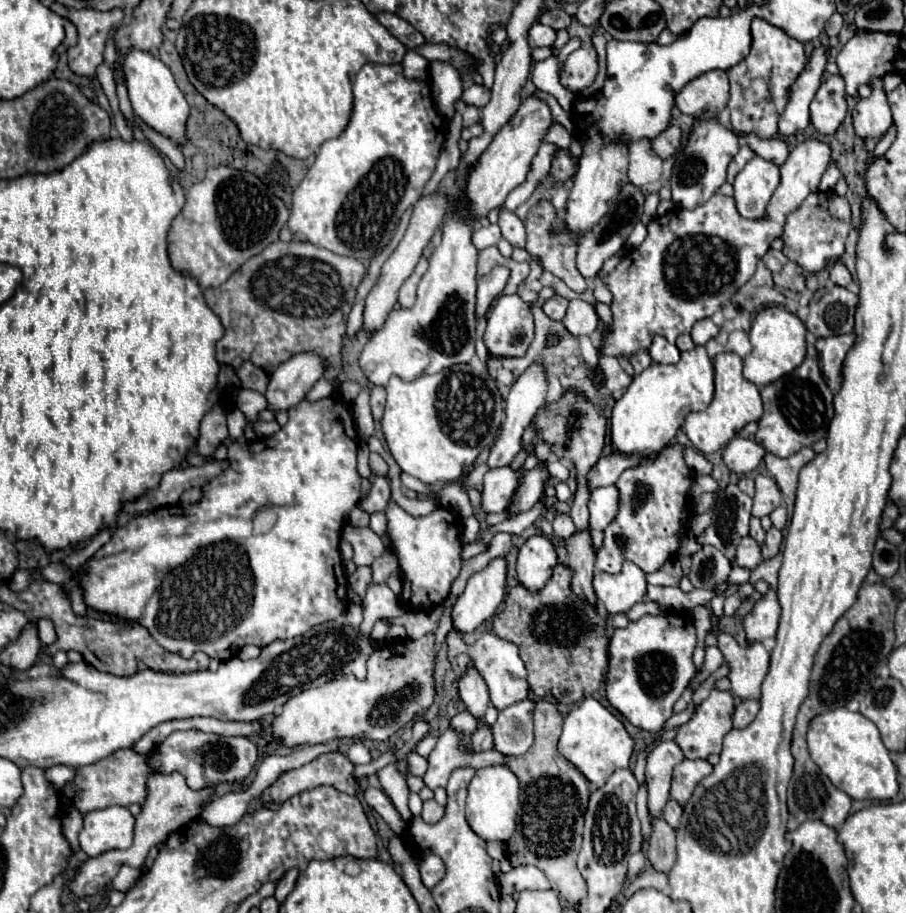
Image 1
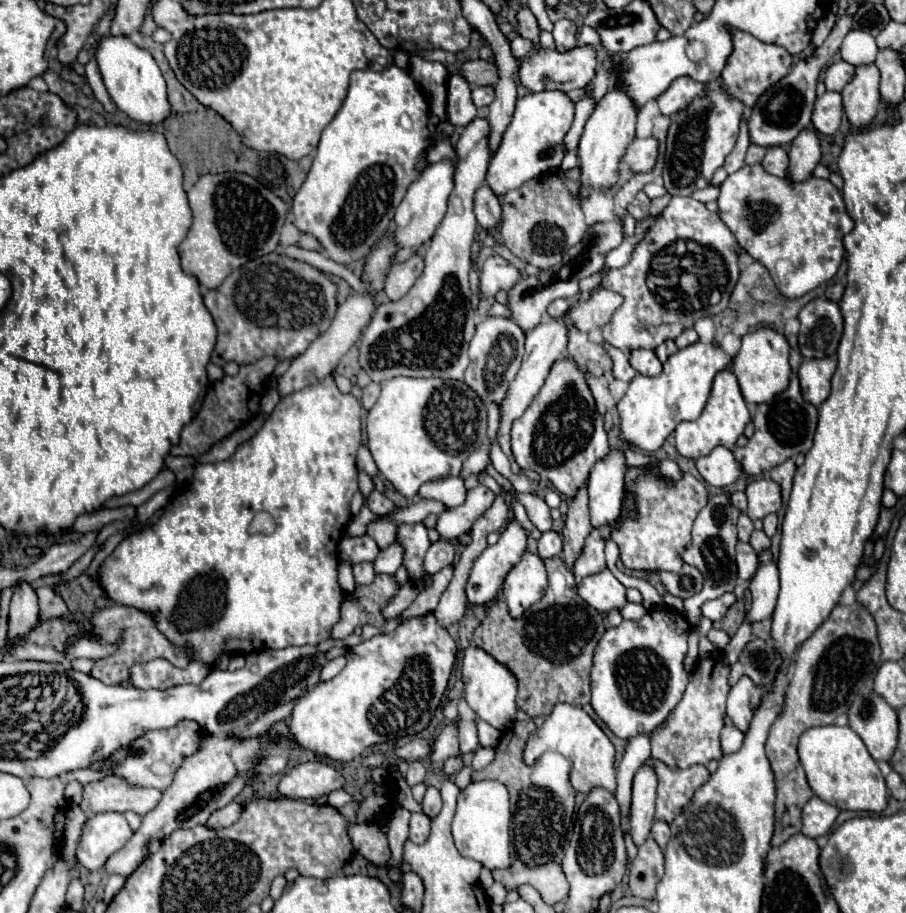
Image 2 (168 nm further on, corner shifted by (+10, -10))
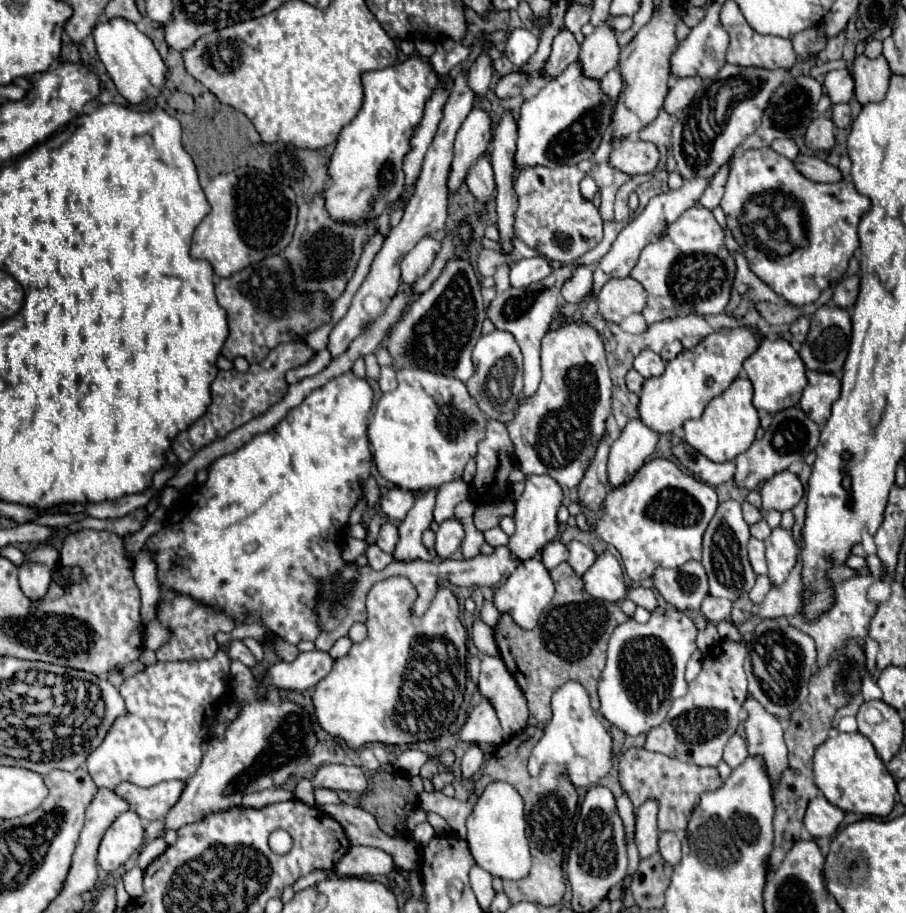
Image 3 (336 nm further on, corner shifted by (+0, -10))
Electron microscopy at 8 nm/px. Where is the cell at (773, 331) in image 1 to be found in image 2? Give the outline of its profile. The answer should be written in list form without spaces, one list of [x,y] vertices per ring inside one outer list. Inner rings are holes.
[[[769,326],[759,328],[751,334],[745,334],[741,350],[733,358],[731,370],[737,376],[739,386],[741,386],[741,394],[747,402],[761,404],[765,400],[771,400],[777,392],[783,392],[789,386],[791,366],[789,366],[789,342],[787,342],[787,338]]]

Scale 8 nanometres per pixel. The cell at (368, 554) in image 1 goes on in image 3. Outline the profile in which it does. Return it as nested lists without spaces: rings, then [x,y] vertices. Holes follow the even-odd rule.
[[[385,522],[381,526],[381,532],[379,532],[379,538],[377,538],[377,546],[383,550],[383,552],[389,552],[393,554],[395,546],[397,546],[397,540],[399,540],[399,530],[393,522]]]

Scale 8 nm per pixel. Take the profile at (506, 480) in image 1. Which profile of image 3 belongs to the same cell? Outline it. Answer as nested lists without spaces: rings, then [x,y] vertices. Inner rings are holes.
[[[445,520],[435,532],[435,552],[439,558],[449,558],[463,540],[463,526],[457,520]]]

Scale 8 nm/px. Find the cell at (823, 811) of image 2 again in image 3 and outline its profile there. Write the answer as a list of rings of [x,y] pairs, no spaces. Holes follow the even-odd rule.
[[[819,794],[815,800],[809,802],[805,812],[805,828],[813,838],[819,836],[833,836],[843,822],[845,812],[831,802],[825,800],[823,794]]]

